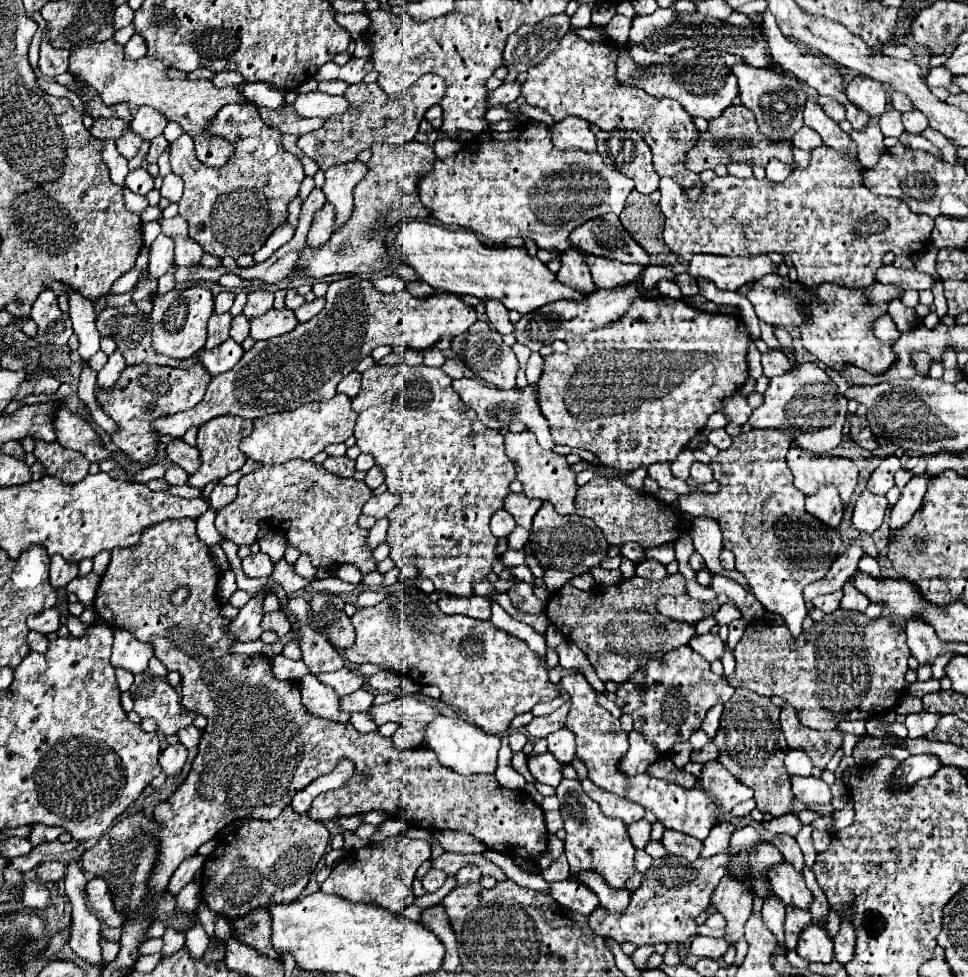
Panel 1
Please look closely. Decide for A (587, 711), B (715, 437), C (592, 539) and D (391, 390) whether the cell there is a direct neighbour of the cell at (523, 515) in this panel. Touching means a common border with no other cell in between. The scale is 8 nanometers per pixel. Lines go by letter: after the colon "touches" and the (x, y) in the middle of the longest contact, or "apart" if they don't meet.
A: apart
B: apart
C: touches (535, 515)
D: touches (504, 499)

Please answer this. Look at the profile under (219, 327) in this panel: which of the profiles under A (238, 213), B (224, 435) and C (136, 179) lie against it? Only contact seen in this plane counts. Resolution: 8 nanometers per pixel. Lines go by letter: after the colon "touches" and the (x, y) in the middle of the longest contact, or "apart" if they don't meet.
A: apart
B: apart
C: apart

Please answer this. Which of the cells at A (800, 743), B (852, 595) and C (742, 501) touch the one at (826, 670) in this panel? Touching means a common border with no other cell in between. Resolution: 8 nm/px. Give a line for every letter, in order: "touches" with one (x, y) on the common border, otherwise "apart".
A: touches (803, 724)
B: touches (850, 610)
C: touches (791, 633)

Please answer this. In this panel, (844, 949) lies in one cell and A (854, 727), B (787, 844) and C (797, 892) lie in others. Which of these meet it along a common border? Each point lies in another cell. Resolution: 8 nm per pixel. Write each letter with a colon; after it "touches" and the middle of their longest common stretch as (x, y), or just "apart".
A: apart
B: apart
C: apart

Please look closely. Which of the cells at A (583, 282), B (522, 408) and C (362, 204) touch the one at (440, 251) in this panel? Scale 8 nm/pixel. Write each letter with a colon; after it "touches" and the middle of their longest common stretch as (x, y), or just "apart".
A: touches (569, 286)
B: apart
C: touches (406, 220)

